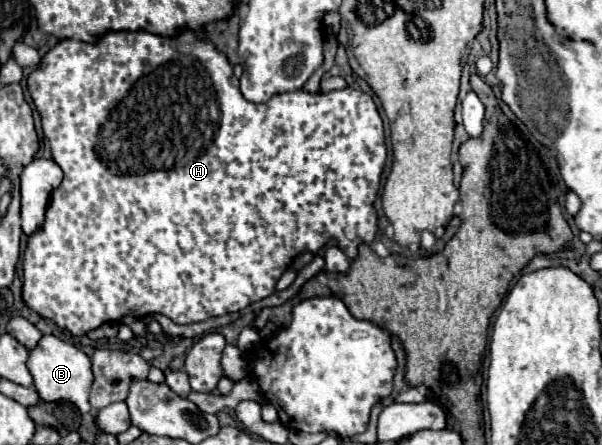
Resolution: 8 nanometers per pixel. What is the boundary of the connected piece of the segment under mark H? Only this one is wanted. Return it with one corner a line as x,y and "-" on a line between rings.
141,29
105,31
91,41
61,39
41,57
41,65
27,77
27,91
41,115
41,127
49,139
53,161
63,169
65,177
49,201
43,225
27,241
23,257
23,303
73,335
85,335
103,323
119,321
123,315
139,317
159,313
175,323
195,323
241,311
269,297
287,265
303,251
317,253
329,239
337,239
343,253
355,259
357,247
375,239
377,215
373,203
387,151
383,121
373,99
363,91
345,87
329,93
307,93
299,89
273,95
267,103
251,103
243,99
227,55
191,29
181,29
175,37
163,37

